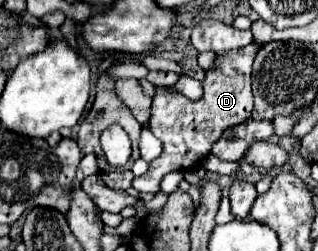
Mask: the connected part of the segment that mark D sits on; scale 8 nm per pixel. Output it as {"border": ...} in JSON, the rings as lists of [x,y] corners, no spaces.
{"border":[[[250,44],[246,48],[220,54],[216,68],[206,72],[206,78],[202,82],[204,94],[200,100],[190,100],[184,94],[168,94],[168,88],[156,88],[156,96],[152,102],[152,116],[148,124],[152,134],[162,140],[162,154],[150,162],[146,174],[134,178],[132,188],[136,192],[158,192],[164,174],[174,170],[186,172],[200,168],[202,160],[210,154],[220,134],[226,128],[236,126],[250,118],[252,112],[250,74],[258,48],[260,48],[258,44]]]}

